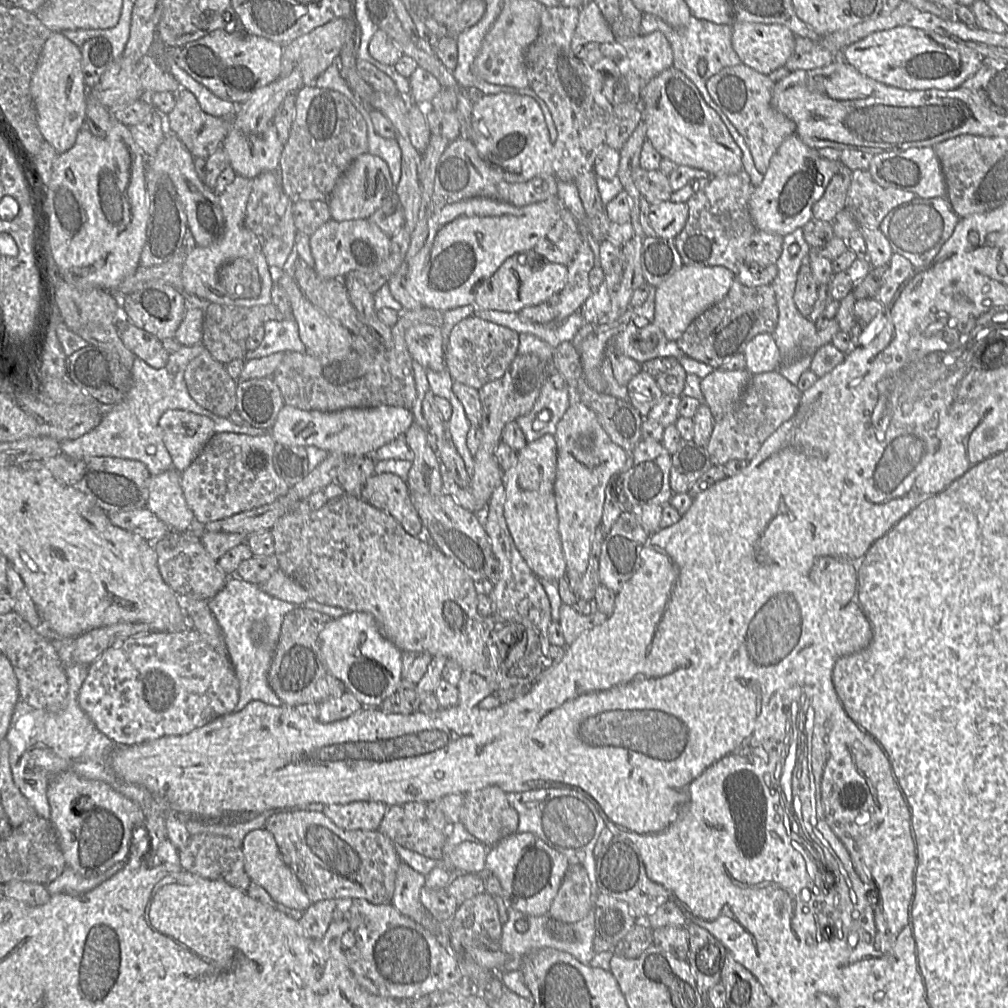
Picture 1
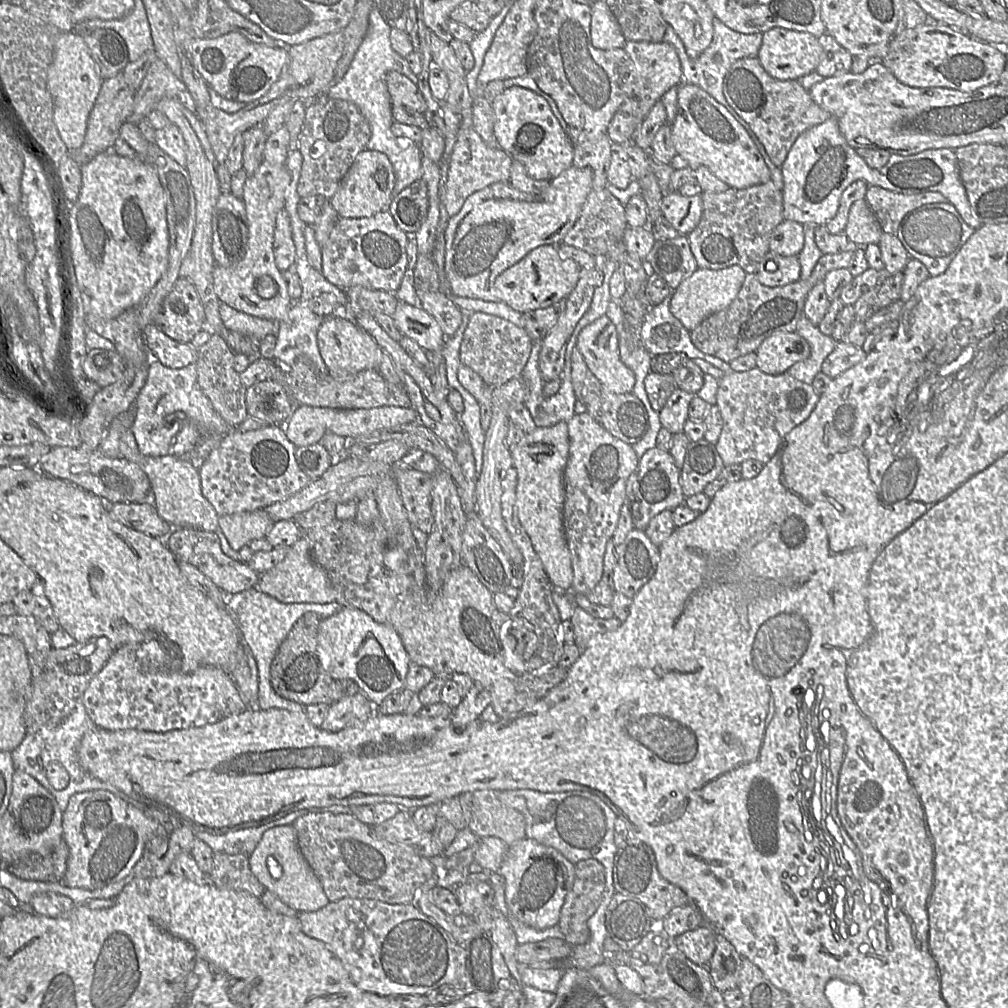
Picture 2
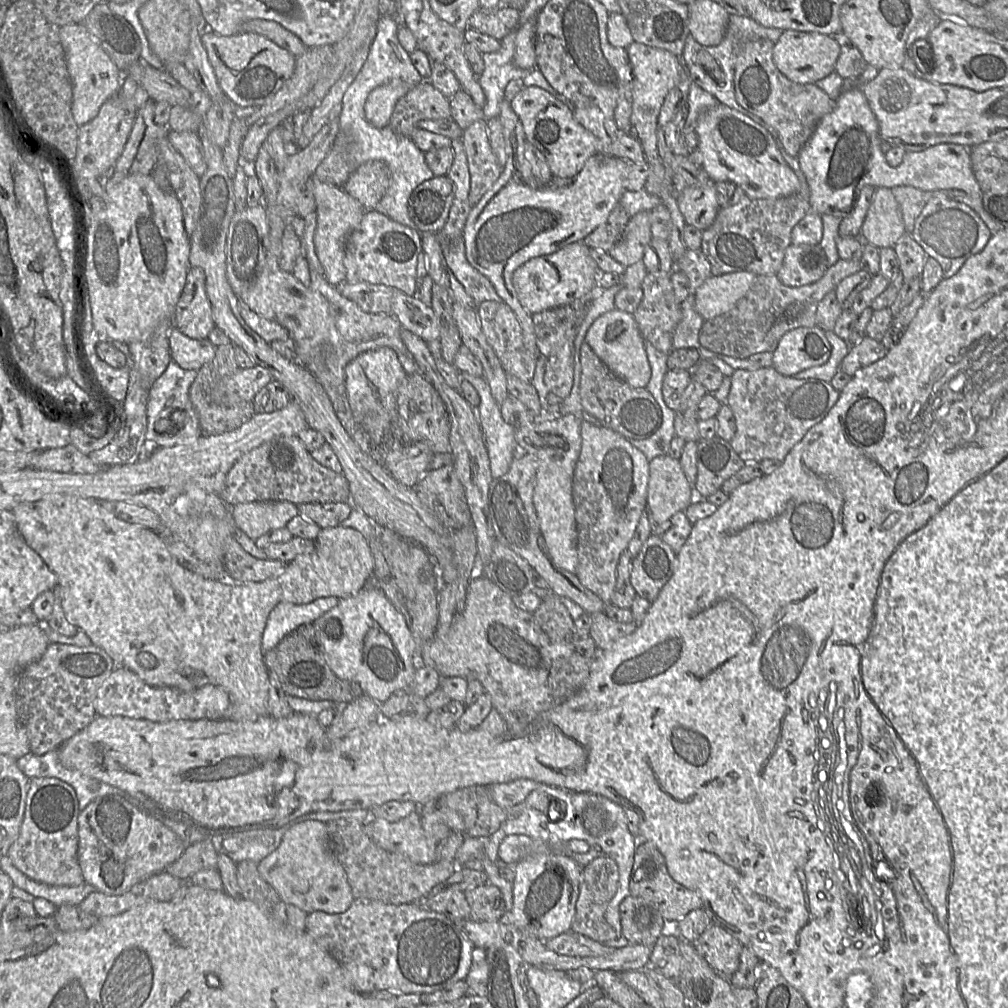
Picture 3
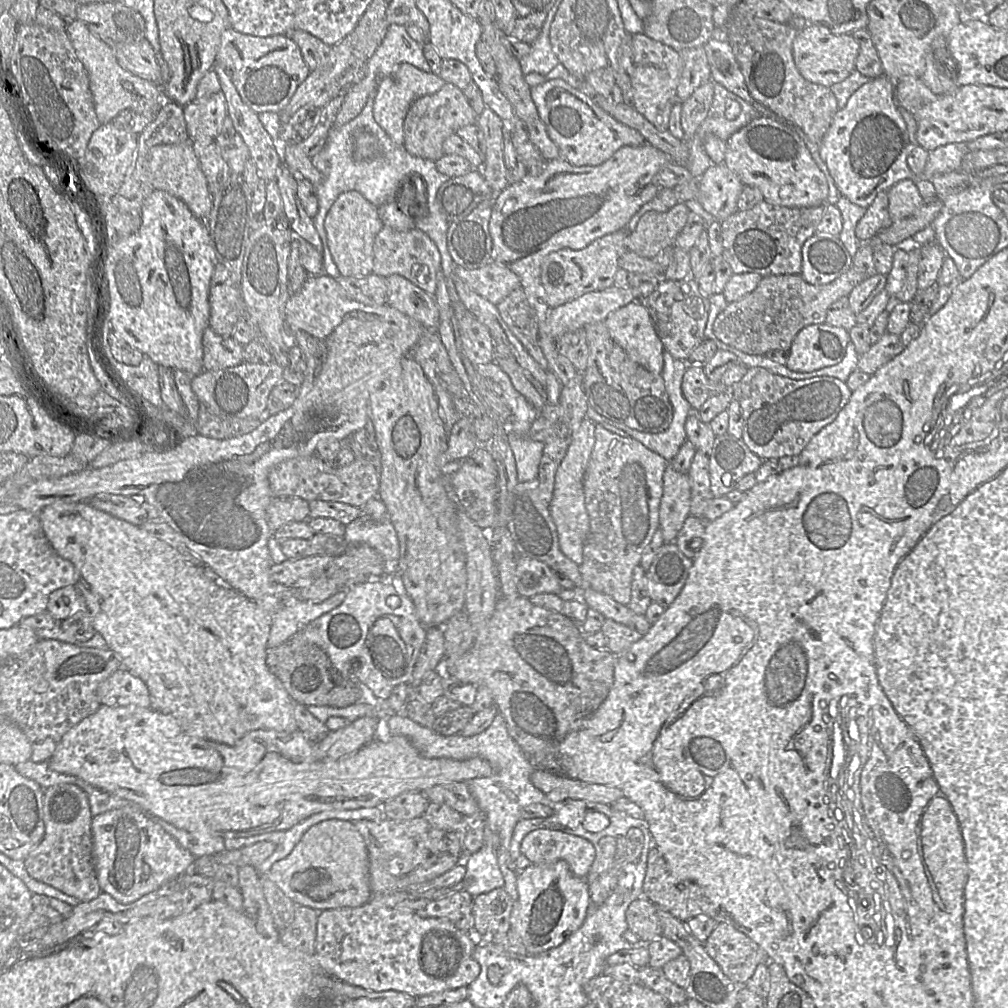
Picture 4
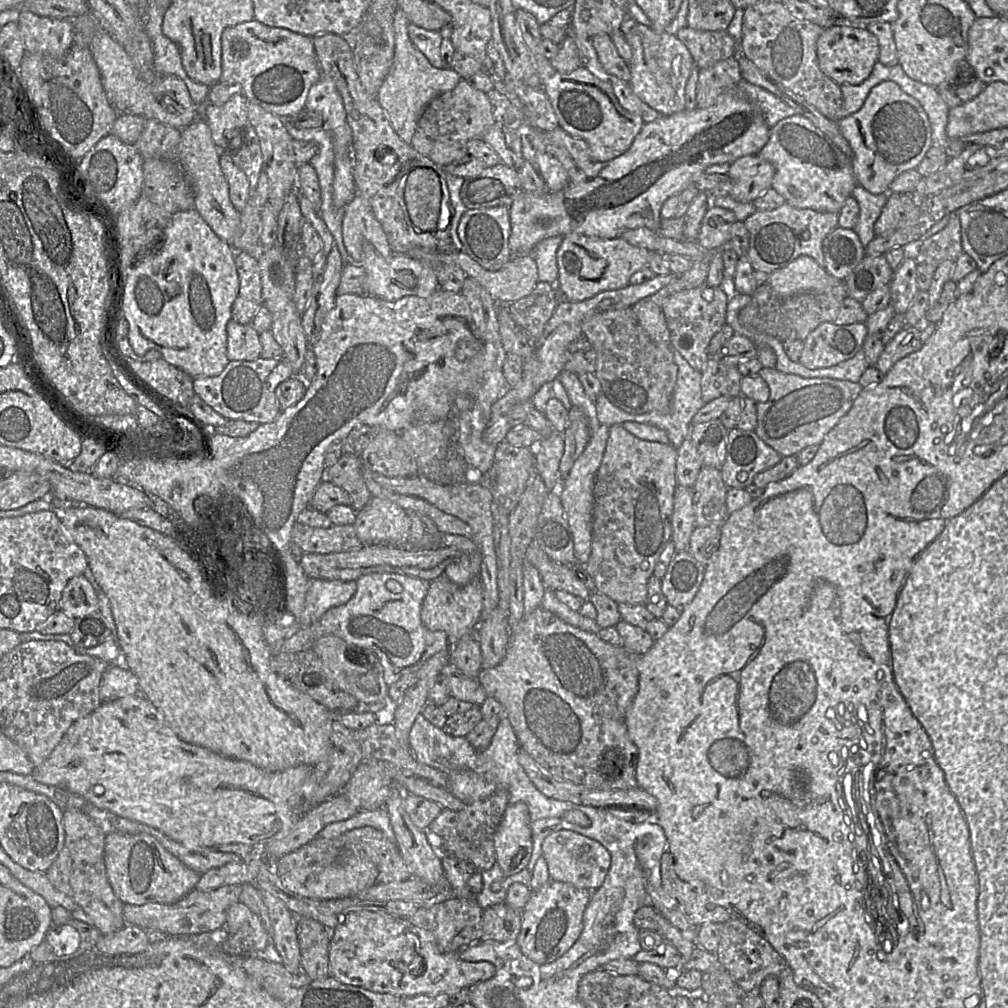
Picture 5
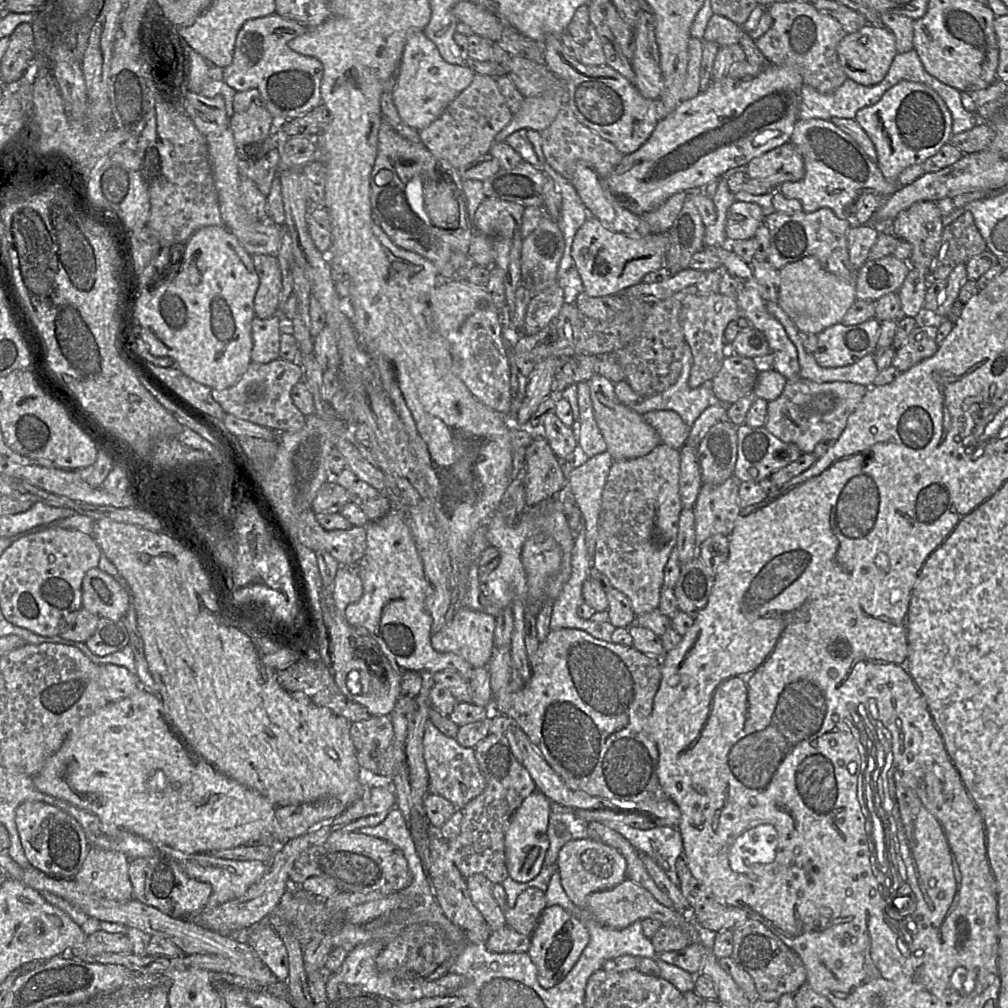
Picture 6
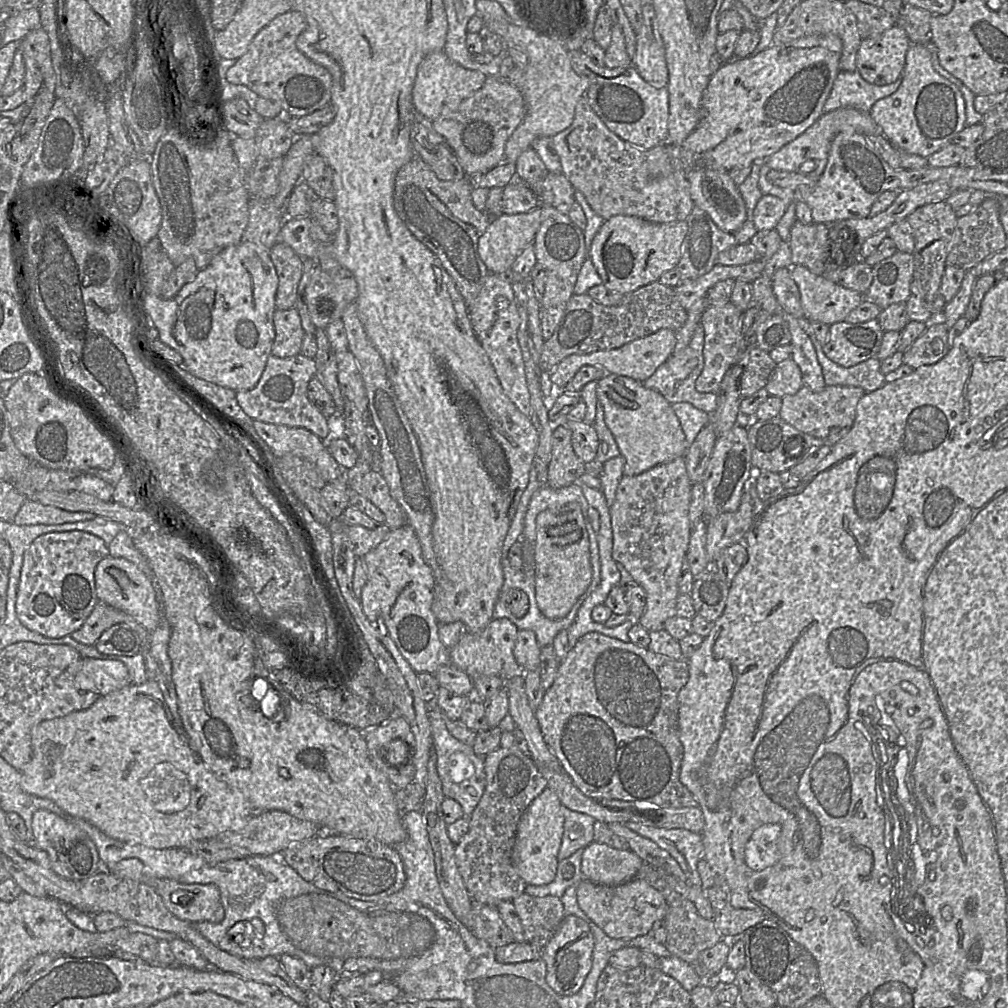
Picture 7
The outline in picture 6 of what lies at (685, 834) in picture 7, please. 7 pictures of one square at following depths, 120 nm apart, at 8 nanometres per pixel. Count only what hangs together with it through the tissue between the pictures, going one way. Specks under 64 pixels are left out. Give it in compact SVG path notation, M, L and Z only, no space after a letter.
M616 820L603 821L603 824L626 838L639 854L653 858L679 886L676 862L683 854L683 840L677 827L658 825L639 829Z

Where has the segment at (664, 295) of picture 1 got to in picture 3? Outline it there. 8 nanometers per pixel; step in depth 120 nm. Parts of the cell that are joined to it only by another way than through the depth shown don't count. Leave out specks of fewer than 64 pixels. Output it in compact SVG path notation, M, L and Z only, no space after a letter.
M750 271L710 276L692 296L695 310L705 321L728 311L746 294L756 276Z

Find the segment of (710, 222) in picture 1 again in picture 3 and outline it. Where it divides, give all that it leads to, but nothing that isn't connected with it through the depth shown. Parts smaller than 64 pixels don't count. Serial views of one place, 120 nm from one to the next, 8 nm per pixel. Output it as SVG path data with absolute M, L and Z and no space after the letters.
M802 196L744 197L735 205L719 209L714 222L702 233L699 250L710 263L712 276L738 271L750 271L757 276L776 274L791 244L794 226L810 211L809 201Z

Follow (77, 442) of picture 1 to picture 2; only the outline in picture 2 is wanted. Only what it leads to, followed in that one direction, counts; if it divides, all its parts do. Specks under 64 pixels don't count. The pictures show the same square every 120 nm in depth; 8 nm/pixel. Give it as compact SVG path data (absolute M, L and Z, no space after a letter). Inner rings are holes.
M152 358L148 365L146 382L134 406L135 420L130 430L140 452L147 456L173 455L185 458L204 436L224 437L236 429L216 413L209 399L200 390L197 384L196 362L181 369L172 369ZM177 412L183 412L189 423L181 423L180 431L172 437L172 423L169 421L172 421L172 416Z

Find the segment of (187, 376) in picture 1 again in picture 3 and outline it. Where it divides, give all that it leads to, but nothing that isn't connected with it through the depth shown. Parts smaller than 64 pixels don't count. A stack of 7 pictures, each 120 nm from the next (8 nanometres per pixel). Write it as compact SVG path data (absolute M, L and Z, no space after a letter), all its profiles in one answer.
M232 343L217 346L214 358L203 365L189 389L189 398L196 410L202 435L219 435L233 431L247 423L256 413L253 403L242 401L233 406L217 404L212 399L212 391L217 382L233 375L238 370L235 346Z

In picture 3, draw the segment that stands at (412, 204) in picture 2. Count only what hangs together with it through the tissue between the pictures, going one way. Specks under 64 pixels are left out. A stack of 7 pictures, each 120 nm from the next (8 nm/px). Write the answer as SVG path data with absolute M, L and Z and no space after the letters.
M446 176L418 185L408 201L408 214L420 233L438 233L445 225L453 204L453 183Z

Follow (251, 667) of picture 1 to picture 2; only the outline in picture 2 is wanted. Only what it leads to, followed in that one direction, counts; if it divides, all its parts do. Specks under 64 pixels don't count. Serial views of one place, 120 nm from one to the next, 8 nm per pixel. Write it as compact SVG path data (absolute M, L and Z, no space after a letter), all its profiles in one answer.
M258 588L233 594L228 600L228 611L236 620L242 646L249 648L258 669L258 701L260 709L280 708L289 711L305 711L305 706L283 698L275 692L270 682L270 668L273 659L295 622L305 613L314 612L322 620L338 613L343 607L331 603L283 603L260 591Z

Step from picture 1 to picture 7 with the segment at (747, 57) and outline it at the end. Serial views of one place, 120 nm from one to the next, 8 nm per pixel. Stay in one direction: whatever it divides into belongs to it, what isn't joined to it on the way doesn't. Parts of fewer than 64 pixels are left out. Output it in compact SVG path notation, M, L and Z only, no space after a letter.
M893 26L861 40L856 70L867 82L888 85L902 78L911 42L901 26Z

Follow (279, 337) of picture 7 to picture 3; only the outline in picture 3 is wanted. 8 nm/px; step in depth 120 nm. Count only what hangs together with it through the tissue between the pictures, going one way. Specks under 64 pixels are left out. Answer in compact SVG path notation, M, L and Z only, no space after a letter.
M174 328L168 342L172 360L185 370L198 371L214 358L217 348L208 339L193 339Z

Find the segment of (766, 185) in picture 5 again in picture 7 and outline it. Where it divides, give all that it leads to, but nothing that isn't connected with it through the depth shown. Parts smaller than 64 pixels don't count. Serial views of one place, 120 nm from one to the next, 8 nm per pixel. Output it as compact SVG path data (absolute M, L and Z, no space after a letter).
M850 107L839 108L824 113L814 124L793 141L784 145L776 153L764 158L762 160L763 165L771 170L795 172L809 177L819 177L826 167L831 142L841 132L853 132L864 136L881 134L878 125L869 112Z

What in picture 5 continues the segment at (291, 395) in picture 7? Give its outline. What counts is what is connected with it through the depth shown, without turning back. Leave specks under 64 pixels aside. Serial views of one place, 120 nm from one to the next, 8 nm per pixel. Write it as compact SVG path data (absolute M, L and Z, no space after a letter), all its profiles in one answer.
M284 359L230 361L220 374L194 379L193 388L197 396L226 419L265 424L273 422L282 411L275 395L277 386L293 376L291 365Z

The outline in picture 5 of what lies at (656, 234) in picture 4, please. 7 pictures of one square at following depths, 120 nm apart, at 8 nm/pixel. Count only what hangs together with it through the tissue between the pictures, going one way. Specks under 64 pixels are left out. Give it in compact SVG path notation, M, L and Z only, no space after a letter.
M698 192L682 218L662 219L661 235L679 241L696 241L703 217L709 208L708 199L709 196L704 192Z

